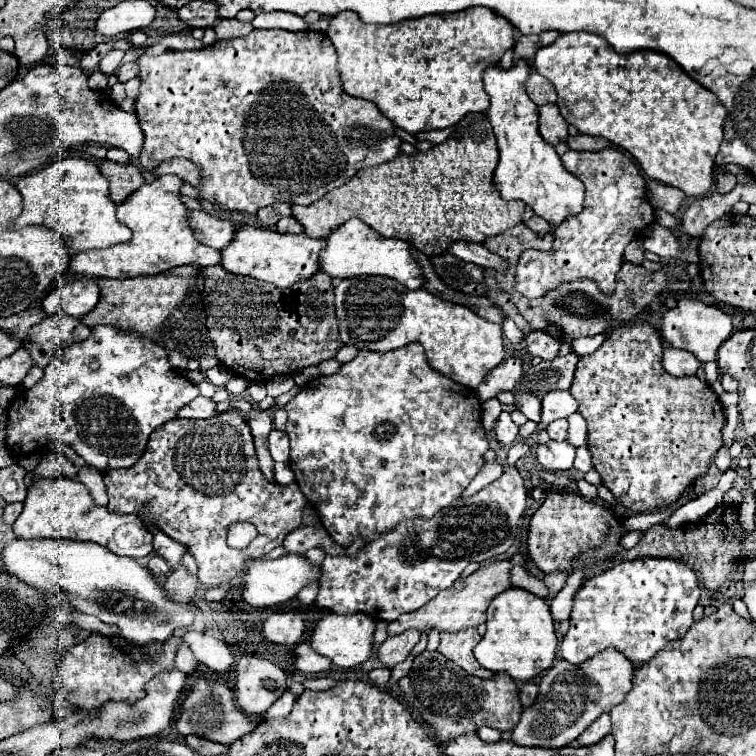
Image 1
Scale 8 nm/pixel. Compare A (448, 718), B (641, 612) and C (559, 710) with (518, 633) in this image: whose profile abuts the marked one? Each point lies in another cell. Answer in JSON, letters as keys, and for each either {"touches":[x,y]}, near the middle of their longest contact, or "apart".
{"A":{"touches":[508,675]},"B":{"touches":[557,647]},"C":{"touches":[552,664]}}

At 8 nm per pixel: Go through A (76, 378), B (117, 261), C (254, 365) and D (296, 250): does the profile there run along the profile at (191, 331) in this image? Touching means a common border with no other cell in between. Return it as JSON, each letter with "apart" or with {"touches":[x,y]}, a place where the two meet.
{"A":{"touches":[132,333]},"B":{"touches":[149,275]},"C":{"touches":[209,337]},"D":"apart"}

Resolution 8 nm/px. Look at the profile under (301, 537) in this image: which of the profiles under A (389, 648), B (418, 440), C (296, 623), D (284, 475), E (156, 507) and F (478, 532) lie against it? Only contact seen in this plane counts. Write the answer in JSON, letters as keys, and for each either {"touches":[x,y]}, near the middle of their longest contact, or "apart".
{"A":"apart","B":{"touches":[330,536]},"C":"apart","D":"apart","E":{"touches":[290,532]},"F":{"touches":[337,555]}}

